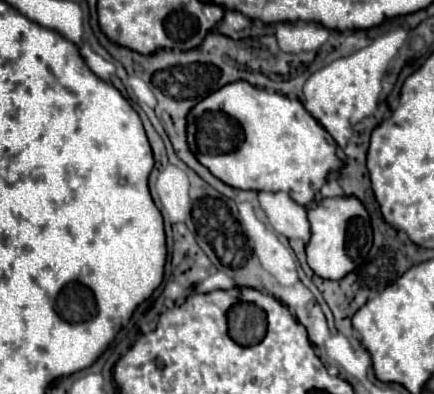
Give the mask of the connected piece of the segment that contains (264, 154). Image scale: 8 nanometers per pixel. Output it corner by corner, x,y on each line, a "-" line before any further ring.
246,81
230,83
202,99
188,115
188,139
196,159
226,185
272,193
284,191
302,207
314,203
326,177
344,167
336,155
336,141
298,99
268,93

